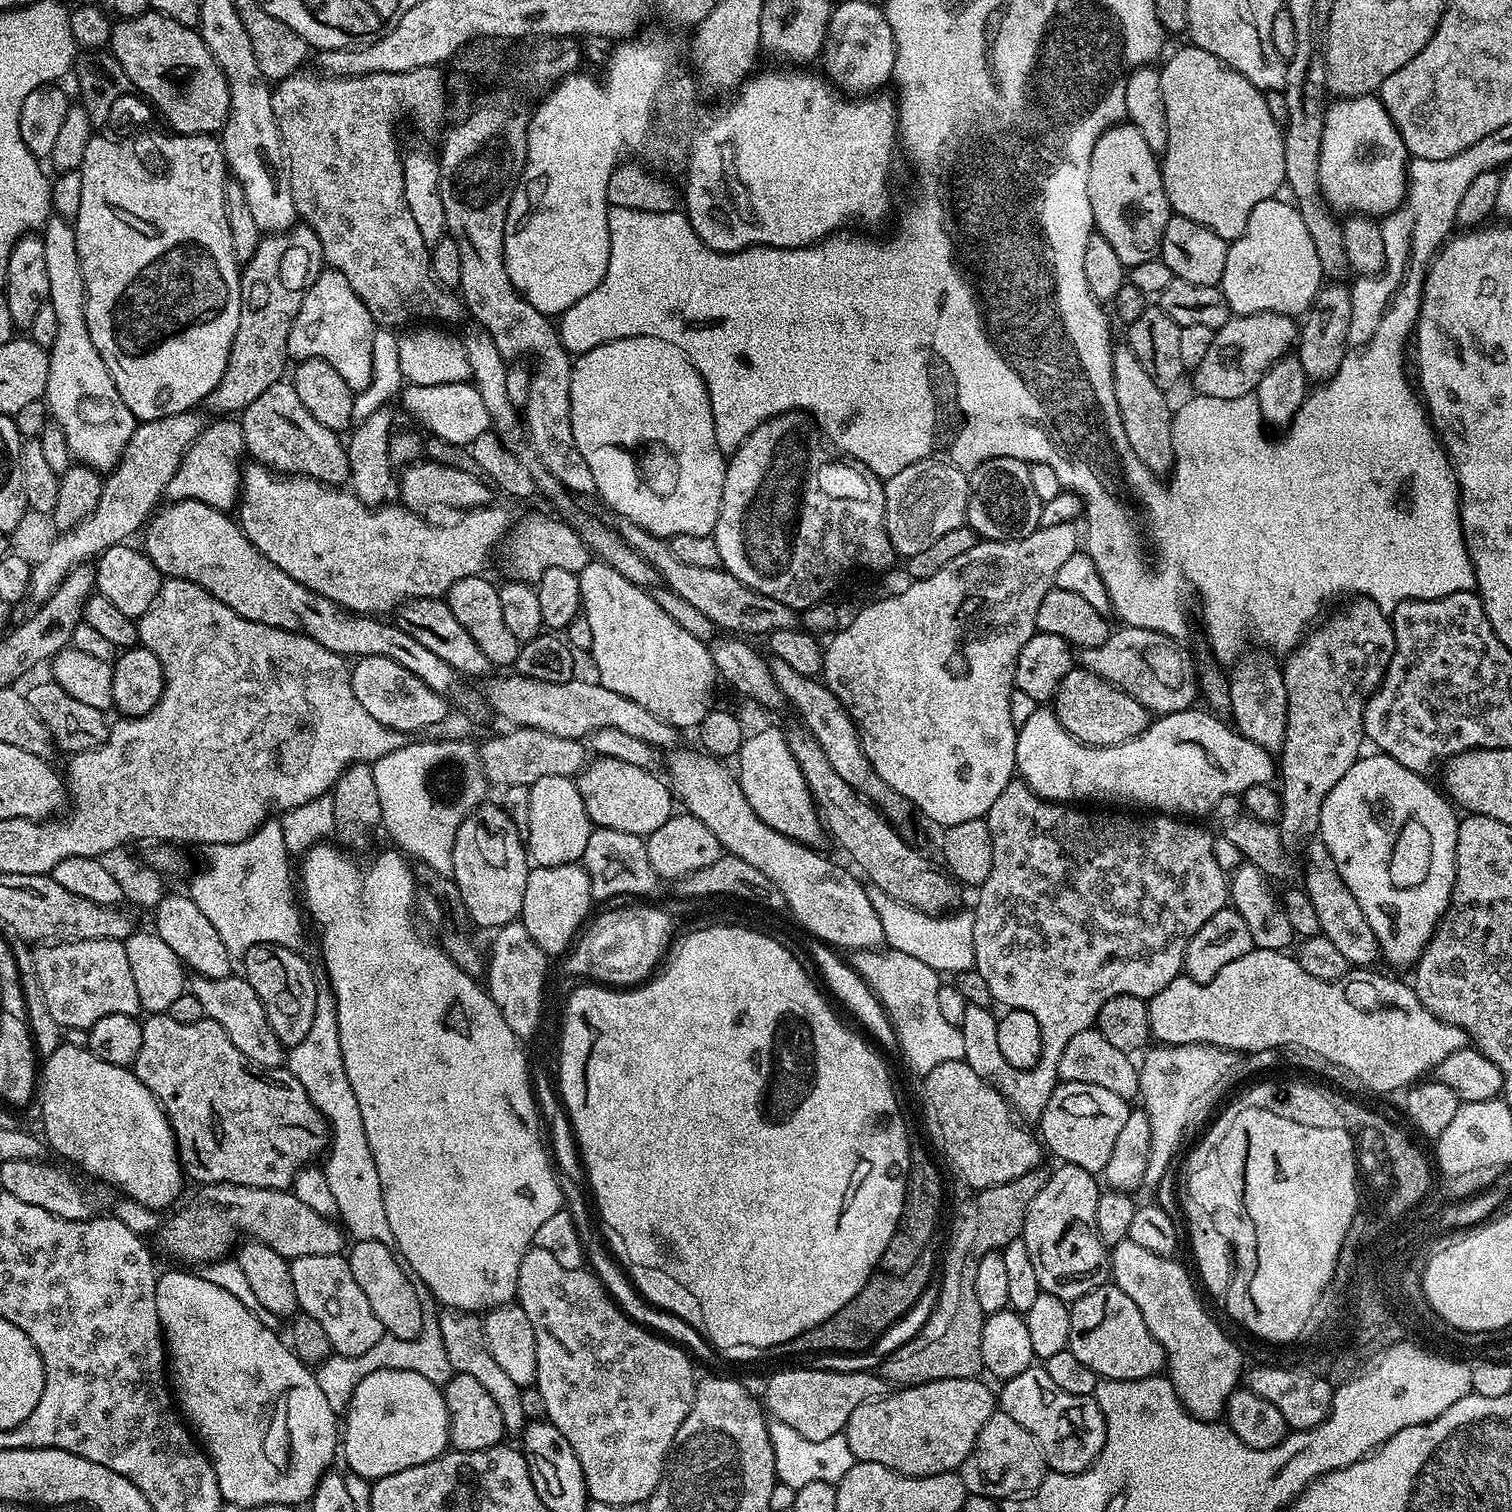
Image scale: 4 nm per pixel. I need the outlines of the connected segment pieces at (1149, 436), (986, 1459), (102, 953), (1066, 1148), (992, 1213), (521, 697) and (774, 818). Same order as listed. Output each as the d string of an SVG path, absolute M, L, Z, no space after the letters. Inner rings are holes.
M1124 342L1117 343L1113 347L1112 377L1114 378L1114 398L1118 402L1123 432L1129 439L1130 446L1134 446L1134 454L1138 454L1138 458L1151 472L1157 474L1171 473L1176 462L1174 458L1174 438L1172 437L1174 408L1173 405L1168 405L1168 400L1164 397L1167 396L1165 389L1160 388L1158 382L1154 382L1154 378L1150 378L1150 374L1146 374L1146 370L1138 362L1138 354L1134 354L1134 350Z
M996 1411L982 1426L972 1452L959 1469L966 1490L971 1495L993 1498L1019 1498L1036 1492L1046 1475L1044 1455L1030 1430L1018 1426L1010 1414Z
M69 940L44 942L33 951L34 974L42 986L46 1006L61 1029L90 1029L106 1014L139 1017L142 1009L133 971L123 943L118 940Z
M1060 1082L1039 1118L1038 1136L1043 1147L1057 1156L1057 1161L1100 1174L1106 1162L1110 1162L1114 1142L1126 1123L1129 1111L1129 1101L1103 1086L1090 1086L1090 1082Z
M1037 1166L1034 1171L1022 1174L1022 1178L1014 1178L993 1188L981 1188L973 1195L976 1197L952 1240L952 1249L944 1264L944 1276L939 1277L938 1302L930 1318L926 1318L926 1326L922 1326L922 1330L918 1330L910 1342L898 1346L898 1350L880 1363L878 1374L889 1386L912 1388L916 1384L942 1378L975 1380L985 1371L982 1362L982 1326L986 1314L982 1306L978 1306L974 1274L985 1254L999 1252L1011 1240L1021 1239L1030 1202L1034 1202L1034 1194L1046 1186L1048 1174L1047 1167Z
M515 674L495 676L483 681L485 684L482 687L482 696L487 707L493 708L502 719L509 720L509 725L546 730L546 734L558 734L558 738L578 741L583 741L594 730L613 728L623 730L634 738L642 738L642 742L657 750L672 750L679 745L676 743L679 742L681 733L674 726L670 726L670 722L654 718L654 714L638 706L638 702L630 702L630 698L614 694L614 690L606 690L606 686L602 686L595 679L573 678L570 682L537 682L534 678Z
M764 728L753 736L752 733L745 735L738 753L739 760L738 779L742 794L746 794L746 802L750 802L754 814L758 814L766 826L778 834L797 840L799 844L820 846L824 838L826 840L821 813L780 728Z

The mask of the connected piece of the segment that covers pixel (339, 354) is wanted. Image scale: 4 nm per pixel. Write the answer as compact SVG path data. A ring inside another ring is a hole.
M325 267L310 290L306 290L298 318L294 318L294 326L290 326L288 355L296 362L310 358L322 358L322 362L330 362L330 366L342 374L346 386L350 386L355 394L370 386L377 327L375 318L370 310L366 310L362 298L354 294L348 279L337 268Z

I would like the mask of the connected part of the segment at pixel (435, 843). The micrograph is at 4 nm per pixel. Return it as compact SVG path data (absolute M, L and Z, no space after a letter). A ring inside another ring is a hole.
M427 738L421 744L405 743L404 747L378 758L371 765L374 786L378 786L378 802L382 806L382 828L394 843L400 844L399 851L407 854L413 861L430 866L438 874L451 877L454 870L454 838L458 826L472 809L485 803L484 796L490 791L490 785L484 778L484 769L480 766L480 754L477 745L471 739L442 740ZM440 760L460 760L468 772L468 792L456 808L436 808L424 792L424 772Z

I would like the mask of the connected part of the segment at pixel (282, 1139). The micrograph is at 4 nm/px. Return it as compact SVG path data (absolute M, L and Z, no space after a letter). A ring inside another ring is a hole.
M167 1014L149 1015L142 1023L142 1050L138 1050L138 1058L134 1065L136 1077L154 1094L154 1098L164 1107L164 1112L168 1116L168 1121L172 1127L172 1132L176 1135L176 1151L180 1154L180 1166L184 1170L185 1177L189 1181L197 1180L197 1185L205 1184L241 1184L242 1186L258 1186L259 1188L282 1188L291 1189L294 1178L300 1172L300 1169L309 1167L312 1160L325 1155L330 1133L328 1124L324 1120L324 1115L310 1102L310 1094L302 1087L302 1082L288 1073L287 1067L279 1068L261 1068L252 1065L226 1038L226 1030L218 1026L218 1022L207 1018L198 1022L174 1022Z

